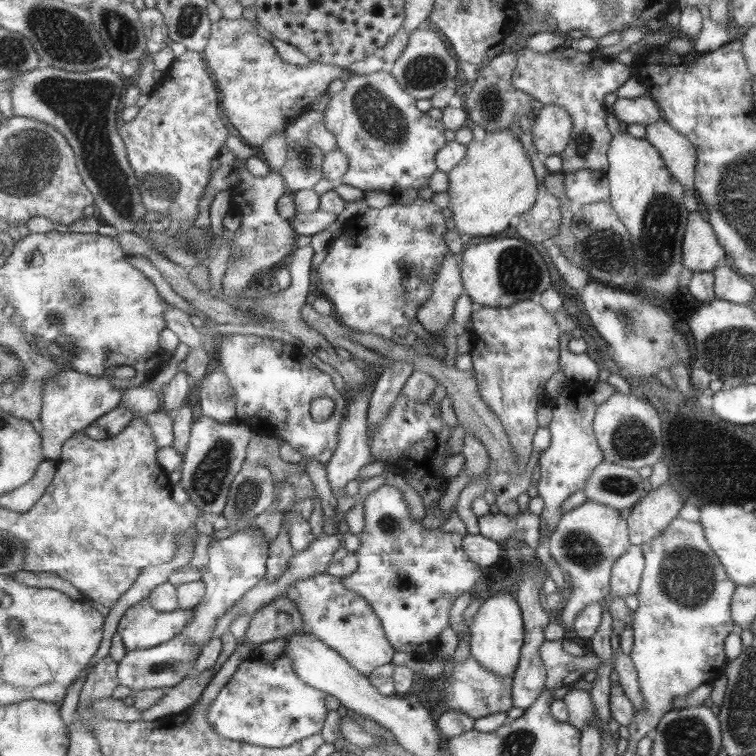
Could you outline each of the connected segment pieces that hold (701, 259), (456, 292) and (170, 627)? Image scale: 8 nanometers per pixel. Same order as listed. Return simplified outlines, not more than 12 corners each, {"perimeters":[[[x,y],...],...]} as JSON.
{"perimeters":[[[702,209],[690,212],[682,263],[713,271],[726,256]],[[449,250],[430,299],[415,317],[428,333],[452,321],[462,293],[458,260]],[[132,606],[119,633],[127,649],[156,648],[194,621],[196,610]]]}

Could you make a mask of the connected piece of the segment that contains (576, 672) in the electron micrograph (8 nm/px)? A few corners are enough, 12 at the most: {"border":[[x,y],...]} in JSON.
{"border":[[545,640],[540,658],[547,688],[558,688],[602,665],[594,653],[573,656],[562,640]]}

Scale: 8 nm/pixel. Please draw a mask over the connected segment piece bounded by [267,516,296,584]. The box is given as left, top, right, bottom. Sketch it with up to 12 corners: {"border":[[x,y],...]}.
{"border":[[284,516],[271,546],[267,575],[270,584],[283,578],[296,550]]}

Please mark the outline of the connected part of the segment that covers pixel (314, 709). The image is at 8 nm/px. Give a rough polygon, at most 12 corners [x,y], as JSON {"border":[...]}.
{"border":[[290,656],[248,658],[208,708],[228,739],[286,748],[317,735],[328,692]]}

